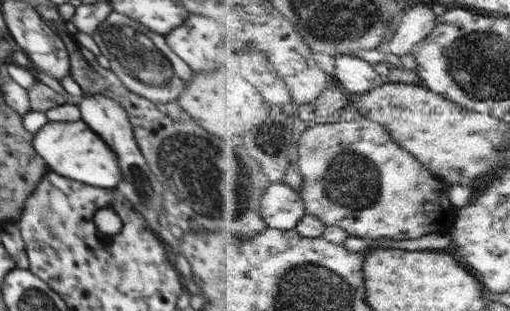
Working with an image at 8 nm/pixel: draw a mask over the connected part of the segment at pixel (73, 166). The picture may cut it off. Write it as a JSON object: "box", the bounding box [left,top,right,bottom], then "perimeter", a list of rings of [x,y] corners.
{"box":[32,119,122,188],"perimeter":[[[82,119],[72,122],[49,121],[34,134],[32,145],[50,171],[58,175],[101,188],[116,188],[122,181],[118,156]]]}

